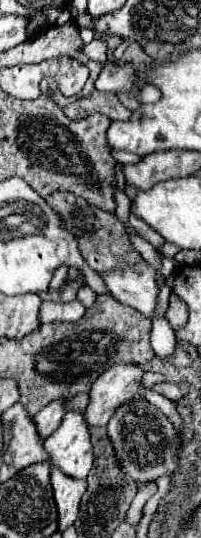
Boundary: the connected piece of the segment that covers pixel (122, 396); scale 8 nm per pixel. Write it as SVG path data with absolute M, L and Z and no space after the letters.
M120 363L116 367L108 367L108 371L104 371L104 375L92 383L88 393L90 401L84 411L84 421L88 427L108 425L114 409L136 397L142 375L144 371L138 365Z

